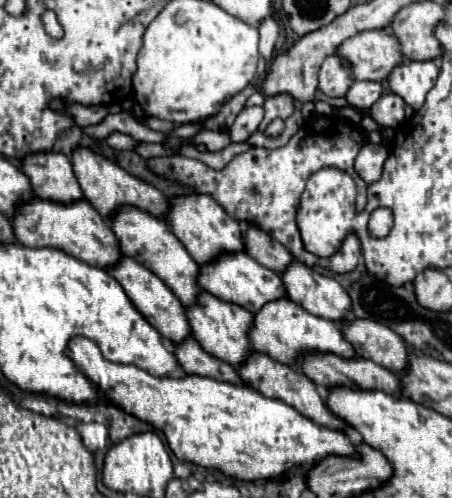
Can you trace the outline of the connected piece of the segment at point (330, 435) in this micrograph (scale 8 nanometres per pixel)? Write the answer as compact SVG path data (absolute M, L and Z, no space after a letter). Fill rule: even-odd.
M84 336L70 340L66 356L108 402L160 430L178 460L186 458L184 462L218 468L228 476L252 482L278 478L296 464L314 464L330 454L356 456L344 432L314 424L282 400L266 398L248 386L196 374L182 378L152 376L138 366L106 360L100 348Z

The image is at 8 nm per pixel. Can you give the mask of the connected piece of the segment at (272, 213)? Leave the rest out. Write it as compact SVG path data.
M314 116L312 120L306 120L302 128L290 138L290 142L282 148L268 150L268 148L252 148L244 154L234 156L222 170L214 170L206 166L200 160L184 158L184 156L166 156L166 158L150 158L150 168L166 178L178 180L182 184L192 186L200 194L210 194L228 216L236 220L252 220L256 226L266 230L274 240L278 240L282 246L288 248L288 252L306 266L322 266L330 270L332 274L346 274L356 268L358 260L362 258L360 242L356 236L348 236L342 244L342 248L330 256L330 258L318 258L304 250L300 232L296 226L296 210L300 194L304 192L304 184L308 176L320 168L340 168L346 174L352 176L352 180L358 186L358 200L356 208L366 206L366 188L368 184L354 172L352 164L358 154L358 150L366 144L366 136L358 126L352 126L352 122L338 118L338 116Z

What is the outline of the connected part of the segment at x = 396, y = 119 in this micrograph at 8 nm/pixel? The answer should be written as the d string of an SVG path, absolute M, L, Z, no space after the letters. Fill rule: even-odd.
M384 94L380 96L378 104L370 108L368 116L376 120L380 126L396 128L404 120L404 100L398 94Z

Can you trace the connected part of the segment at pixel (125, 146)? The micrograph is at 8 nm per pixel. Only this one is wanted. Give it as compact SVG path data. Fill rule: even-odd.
M112 134L112 136L108 138L108 142L110 142L110 146L116 148L116 150L132 150L132 148L138 146L136 140L132 140L130 136L124 136L124 134Z

